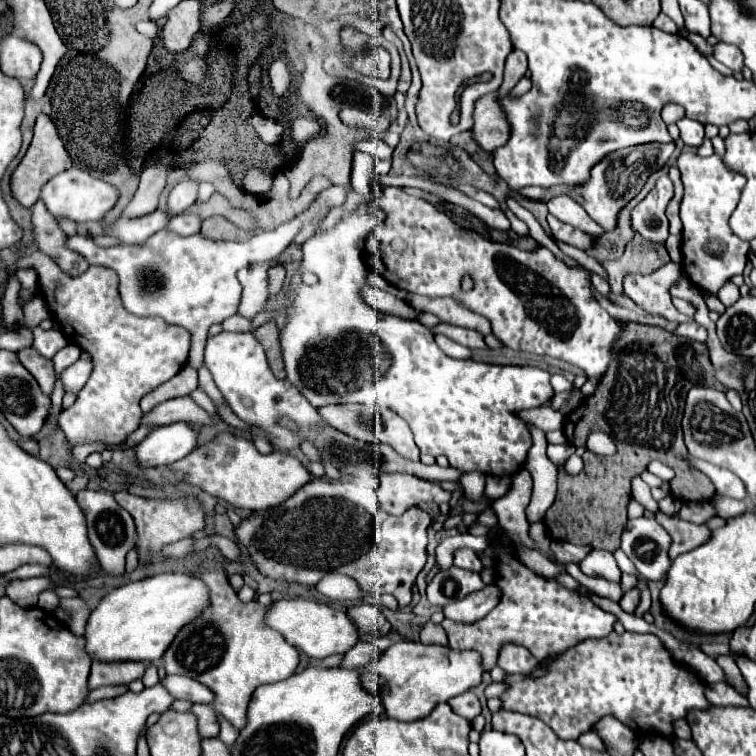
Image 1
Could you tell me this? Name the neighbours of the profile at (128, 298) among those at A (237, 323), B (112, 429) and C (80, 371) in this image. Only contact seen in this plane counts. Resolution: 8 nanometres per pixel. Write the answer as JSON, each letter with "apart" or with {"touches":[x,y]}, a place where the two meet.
{"A":{"touches":[228,317]},"B":{"touches":[140,315]},"C":"apart"}

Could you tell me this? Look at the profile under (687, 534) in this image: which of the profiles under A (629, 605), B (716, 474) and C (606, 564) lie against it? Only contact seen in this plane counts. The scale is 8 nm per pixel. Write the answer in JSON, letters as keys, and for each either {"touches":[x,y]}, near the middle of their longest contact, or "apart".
{"A":"apart","B":"apart","C":"apart"}

